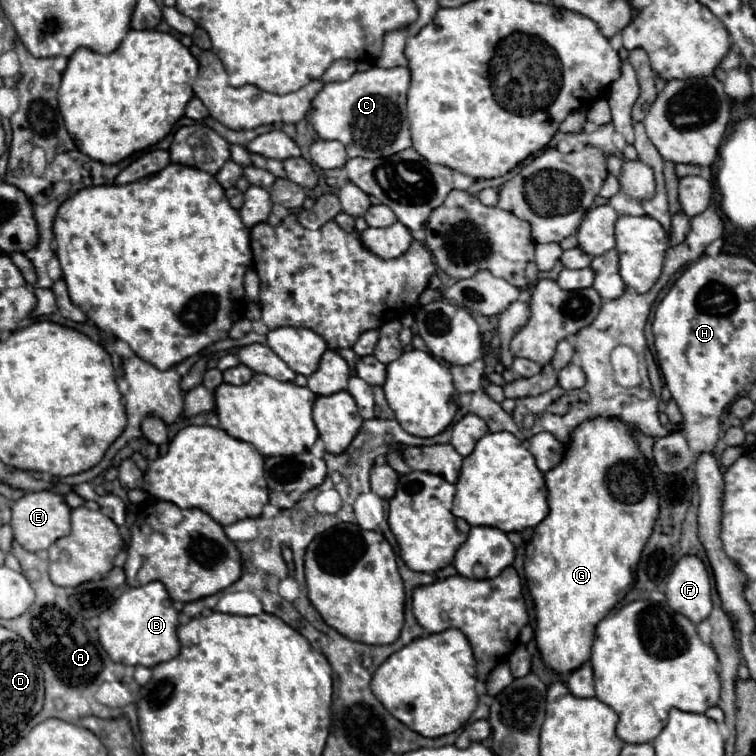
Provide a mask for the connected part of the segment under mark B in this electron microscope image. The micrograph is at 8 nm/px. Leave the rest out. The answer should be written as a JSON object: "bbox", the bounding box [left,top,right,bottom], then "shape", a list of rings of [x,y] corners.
{"bbox":[97,580,181,668],"shape":[[[155,580],[139,588],[127,588],[105,612],[99,614],[97,632],[101,646],[113,662],[153,668],[155,664],[175,658],[181,650],[177,638],[177,618],[179,614],[173,608],[173,600],[169,598],[165,586]]]}

